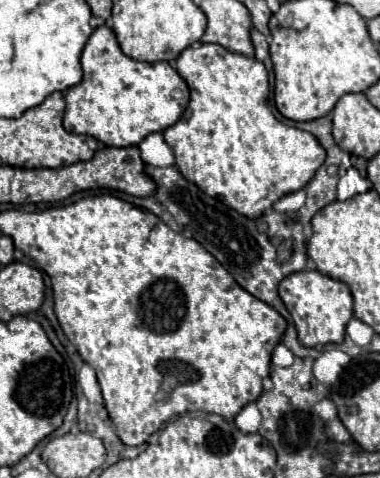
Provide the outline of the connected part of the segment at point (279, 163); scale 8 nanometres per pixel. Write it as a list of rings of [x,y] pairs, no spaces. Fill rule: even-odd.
[[[201,43],[195,47],[187,47],[177,57],[175,69],[189,85],[191,101],[181,119],[163,131],[163,137],[175,155],[175,165],[181,175],[195,183],[207,195],[221,199],[227,207],[233,207],[237,213],[255,219],[265,209],[269,209],[279,197],[305,187],[315,175],[315,171],[323,165],[325,149],[311,133],[283,125],[273,117],[271,107],[267,103],[267,71],[265,65],[255,57],[229,53],[221,45]]]

